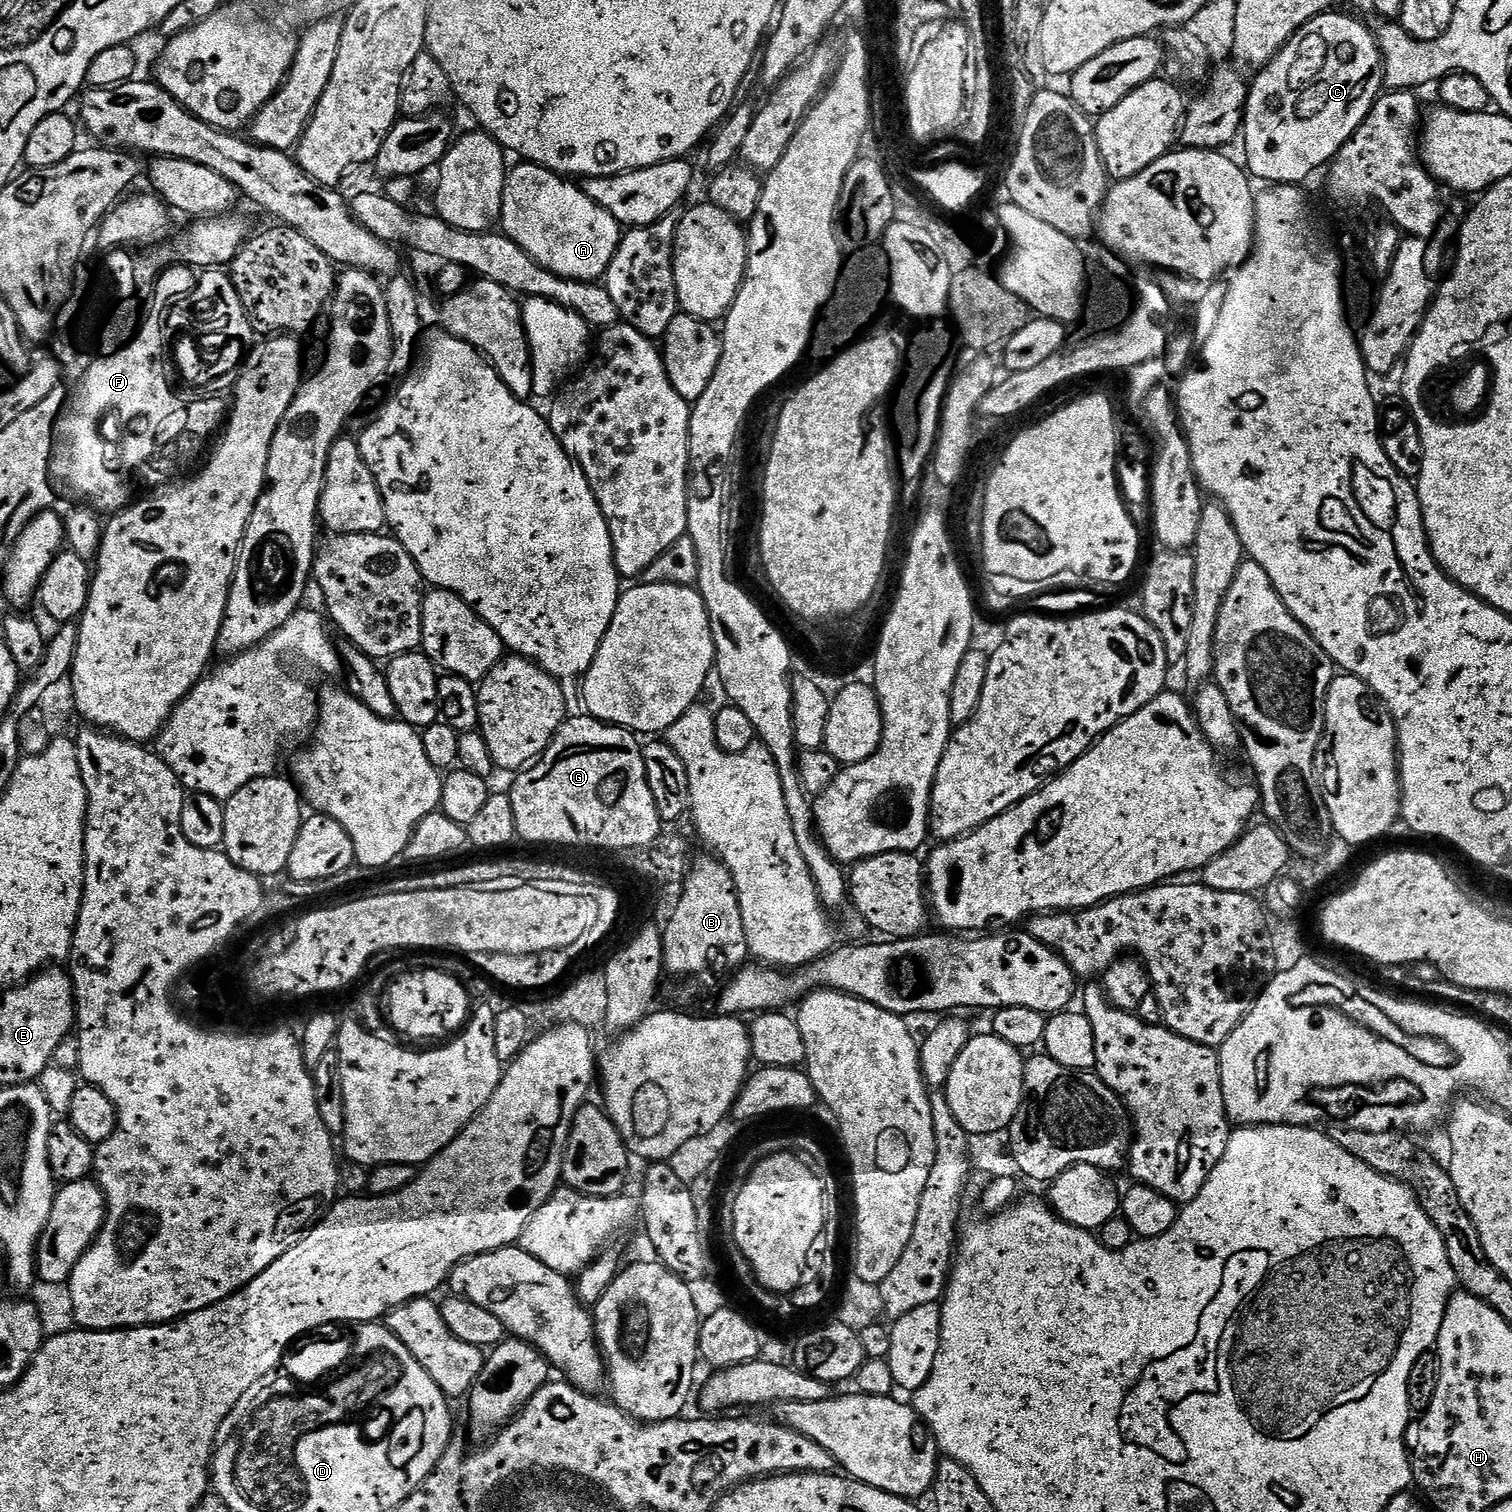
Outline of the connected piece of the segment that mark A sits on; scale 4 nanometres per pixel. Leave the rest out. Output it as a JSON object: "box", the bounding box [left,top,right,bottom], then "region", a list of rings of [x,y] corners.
{"box":[498,162,622,282],"region":[[[527,162],[517,163],[517,168],[507,173],[504,178],[504,193],[502,194],[502,210],[498,221],[499,227],[505,236],[508,236],[518,246],[522,248],[534,260],[540,264],[545,270],[553,272],[558,276],[563,276],[567,280],[580,280],[585,282],[596,282],[607,272],[610,262],[614,258],[614,254],[620,245],[622,235],[622,225],[615,220],[606,210],[602,210],[602,206],[598,206],[588,195],[585,194],[583,187],[579,183],[573,182],[571,179],[565,178],[558,172],[552,172],[548,168],[542,167],[540,164],[529,164]]]}

